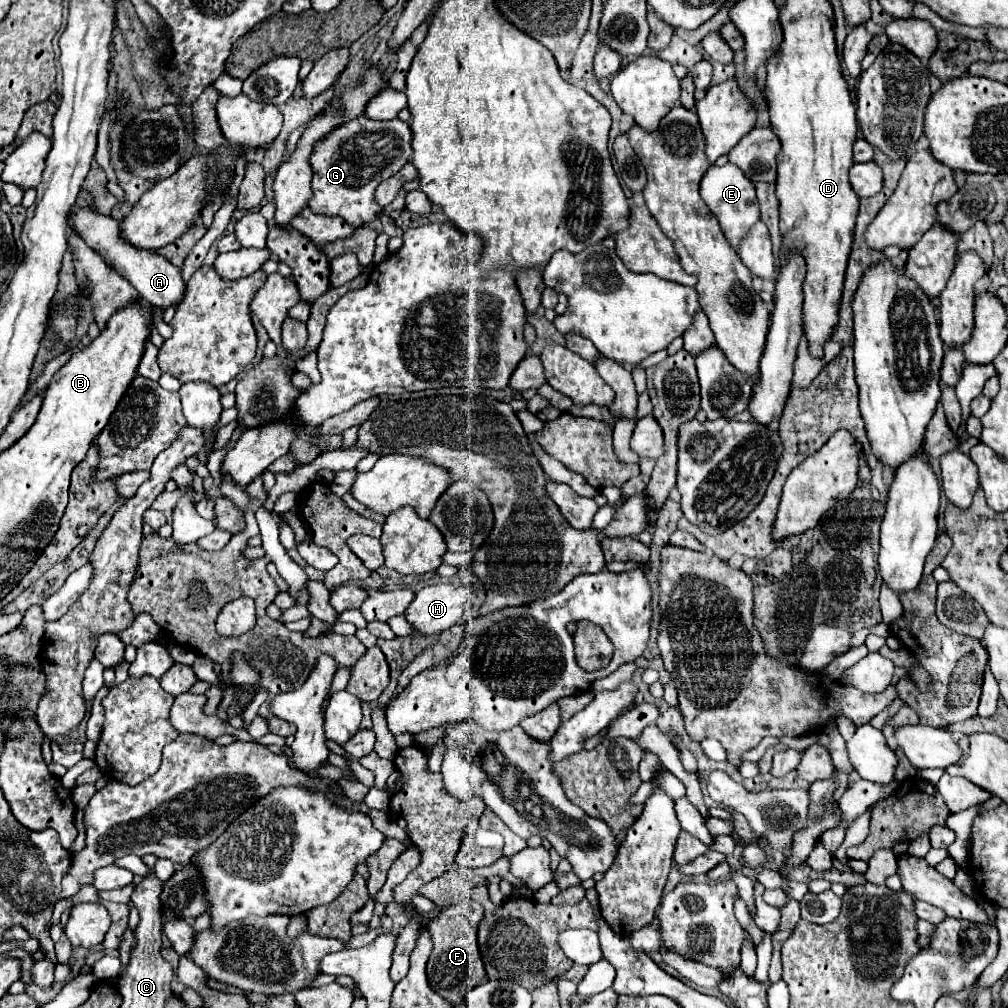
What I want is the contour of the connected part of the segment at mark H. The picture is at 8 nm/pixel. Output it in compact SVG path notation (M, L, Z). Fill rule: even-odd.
M451 582L431 584L419 590L407 610L407 620L415 628L413 638L449 630L471 608L471 594L475 594L471 586Z

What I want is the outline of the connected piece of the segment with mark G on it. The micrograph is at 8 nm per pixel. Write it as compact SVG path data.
M361 116L359 120L339 126L327 136L327 140L317 144L311 156L315 174L311 182L313 196L309 200L309 208L317 214L341 216L353 226L377 220L383 208L373 200L375 188L399 172L411 160L411 152L411 128L399 118L375 122Z

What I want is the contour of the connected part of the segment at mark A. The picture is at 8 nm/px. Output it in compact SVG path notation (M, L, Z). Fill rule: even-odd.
M81 208L70 213L69 226L81 234L81 238L89 244L89 248L101 252L105 260L121 276L125 276L137 288L139 296L145 302L153 304L155 308L163 308L163 310L183 302L187 286L185 286L185 280L181 278L181 270L153 250L137 250L131 244L127 244L120 236L118 221L110 216L95 214L90 208Z

